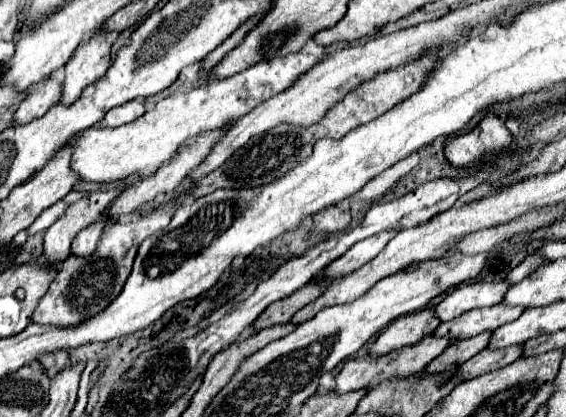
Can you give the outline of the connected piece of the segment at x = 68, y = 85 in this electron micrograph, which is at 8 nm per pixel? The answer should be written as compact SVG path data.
M98 27L92 35L88 35L74 51L72 59L66 63L66 79L64 79L64 93L60 103L70 105L74 103L86 85L98 81L106 69L110 67L110 47L112 39L104 35Z

